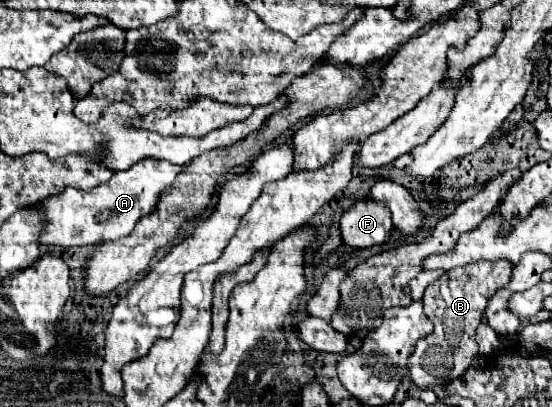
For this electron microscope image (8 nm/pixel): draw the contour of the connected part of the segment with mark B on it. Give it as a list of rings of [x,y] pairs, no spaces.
[[[505,259],[497,261],[477,261],[465,267],[445,271],[433,285],[427,287],[423,295],[425,315],[435,323],[433,333],[417,341],[417,347],[407,363],[407,377],[417,389],[429,389],[436,385],[448,384],[458,378],[471,363],[471,357],[477,353],[475,329],[481,323],[483,311],[487,307],[489,293],[505,287],[513,275],[513,265]]]

